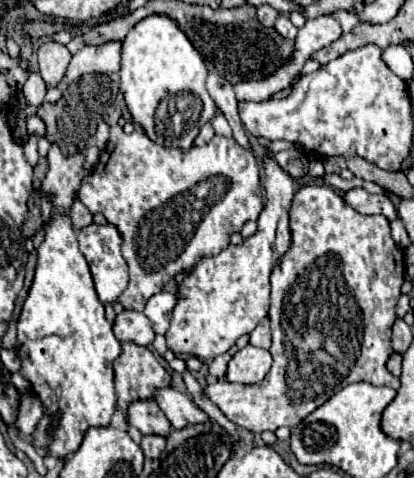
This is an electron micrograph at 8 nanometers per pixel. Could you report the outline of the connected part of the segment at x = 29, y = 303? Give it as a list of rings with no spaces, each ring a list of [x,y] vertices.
[[[56,213],[46,227],[46,239],[38,249],[38,265],[34,273],[32,287],[22,305],[18,317],[18,357],[20,357],[20,375],[32,385],[34,395],[46,407],[44,417],[38,421],[32,433],[32,445],[44,449],[46,455],[66,459],[72,455],[90,427],[108,427],[112,413],[116,411],[116,393],[114,393],[114,359],[122,353],[120,341],[112,333],[112,325],[104,317],[104,305],[100,303],[92,275],[86,259],[78,251],[76,231],[72,229],[70,217]]]

